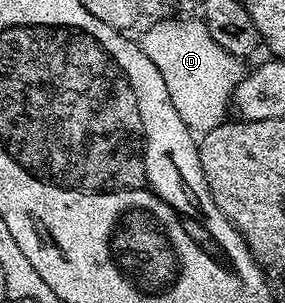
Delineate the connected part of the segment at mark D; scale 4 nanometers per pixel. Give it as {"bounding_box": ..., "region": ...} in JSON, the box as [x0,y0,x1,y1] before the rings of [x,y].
{"bounding_box":[138,19,246,135],"region":[[[192,19],[153,20],[138,44],[146,59],[162,71],[166,91],[170,91],[170,103],[174,103],[174,111],[182,115],[182,123],[186,123],[193,134],[203,135],[224,124],[236,84],[246,76],[246,68],[241,58],[230,55],[214,41],[203,20],[188,20]]]}

